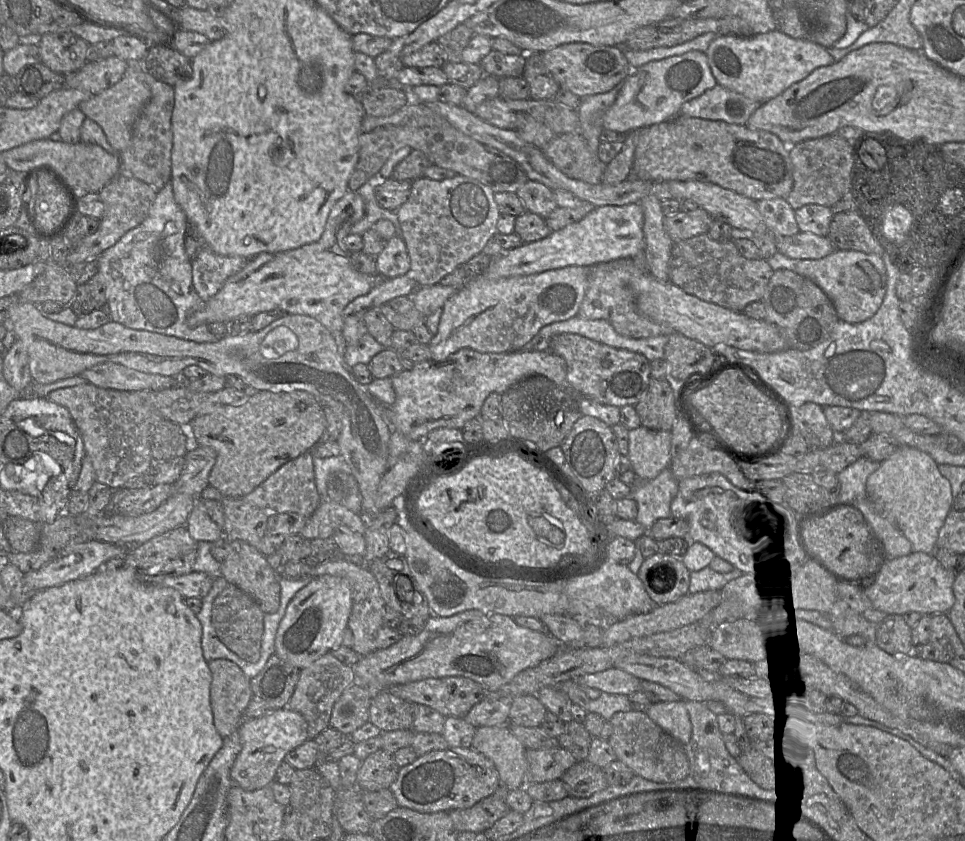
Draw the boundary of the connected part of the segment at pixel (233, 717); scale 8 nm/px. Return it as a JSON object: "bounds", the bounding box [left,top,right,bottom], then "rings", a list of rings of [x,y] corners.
{"bounds":[208,659,252,738],"rings":[[[227,659],[208,662],[212,674],[210,702],[213,722],[224,738],[238,729],[243,713],[252,700],[251,680],[237,664]]]}

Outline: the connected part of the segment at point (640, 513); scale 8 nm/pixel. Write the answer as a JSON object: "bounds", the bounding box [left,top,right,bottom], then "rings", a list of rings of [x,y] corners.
{"bounds":[631,467,678,533],"rings":[[[669,467],[652,480],[647,482],[637,480],[631,494],[637,503],[635,521],[640,523],[648,533],[658,519],[672,517],[670,505],[677,492],[678,481]]]}

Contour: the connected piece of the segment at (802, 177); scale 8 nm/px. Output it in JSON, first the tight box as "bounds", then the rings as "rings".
{"bounds":[785,133,854,210],"rings":[[[835,133],[788,146],[793,167],[793,187],[785,200],[793,210],[807,204],[830,208],[851,190],[854,164],[851,140]]]}

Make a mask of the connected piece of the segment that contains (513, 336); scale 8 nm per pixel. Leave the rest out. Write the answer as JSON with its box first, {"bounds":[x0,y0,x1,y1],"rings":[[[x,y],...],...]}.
{"bounds":[429,266,590,361],"rings":[[[567,266],[538,274],[501,279],[489,279],[483,273],[470,277],[442,307],[438,332],[429,343],[431,361],[445,361],[462,348],[470,348],[481,353],[521,350],[542,327],[578,315],[587,290],[589,274],[590,267]]]}

